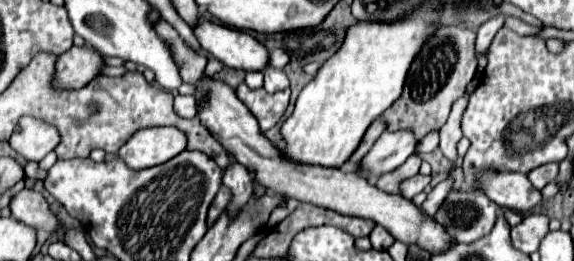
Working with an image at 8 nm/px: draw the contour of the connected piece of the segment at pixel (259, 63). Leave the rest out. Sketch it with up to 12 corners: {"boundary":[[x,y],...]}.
{"boundary":[[198,17],[200,47],[226,67],[262,71],[268,51],[252,35]]}

